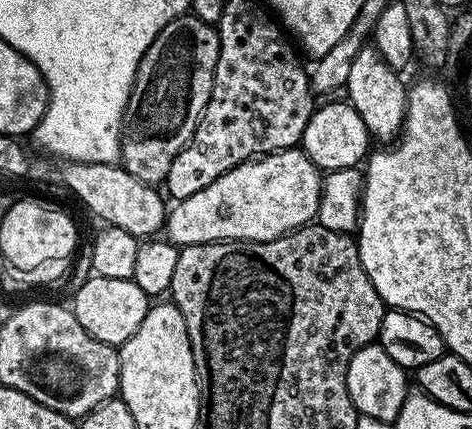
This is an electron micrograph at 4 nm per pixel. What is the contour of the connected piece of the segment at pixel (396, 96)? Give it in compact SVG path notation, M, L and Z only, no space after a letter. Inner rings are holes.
M366 46L359 50L359 54L355 54L355 62L351 62L351 71L347 73L344 95L359 114L359 118L363 118L363 126L367 126L374 141L396 141L405 126L405 103L409 101L409 94L407 84L397 76L400 76L398 69L388 64L379 54L379 50L372 46Z

